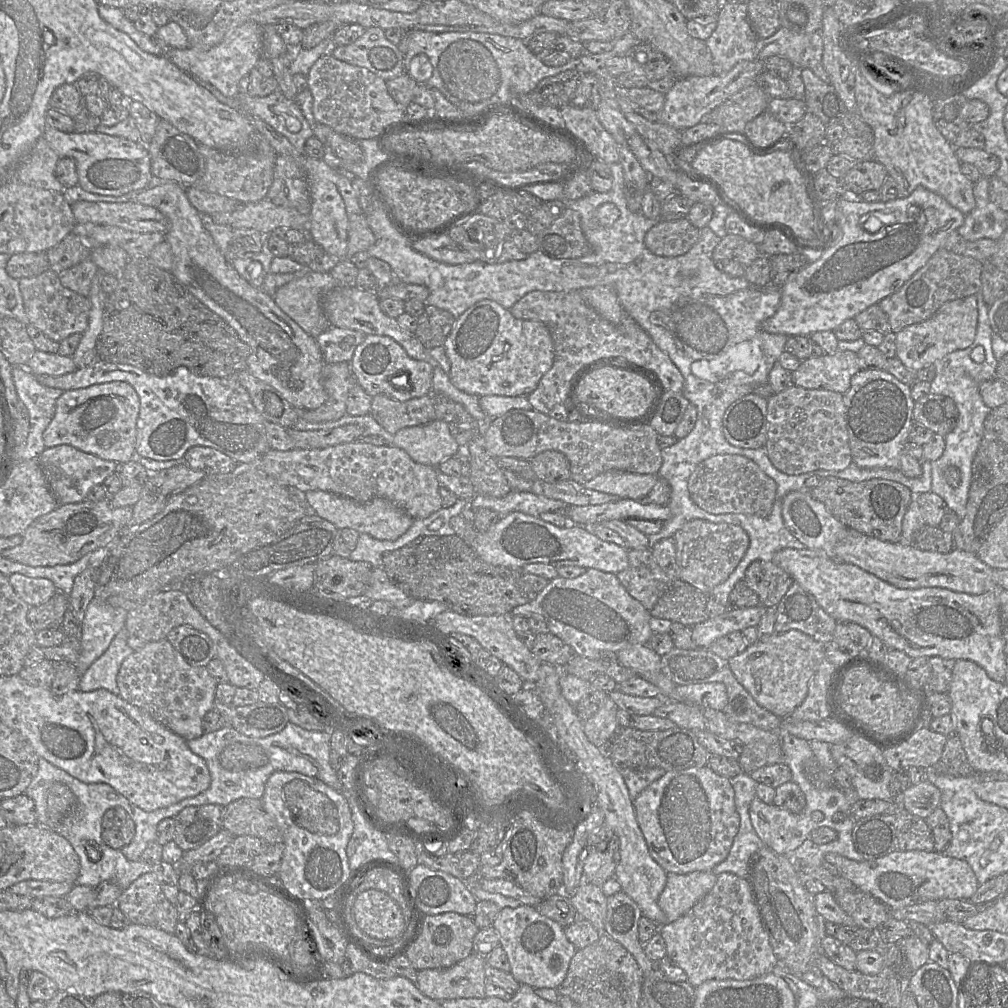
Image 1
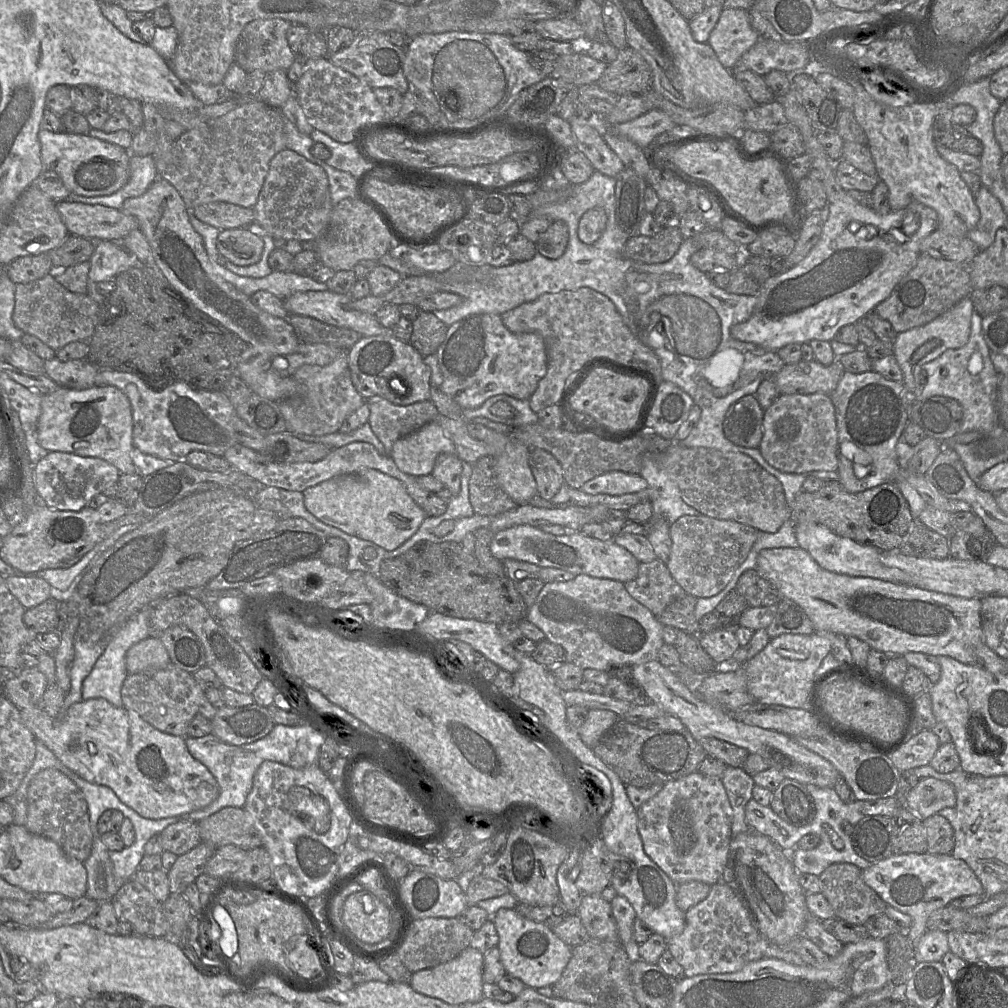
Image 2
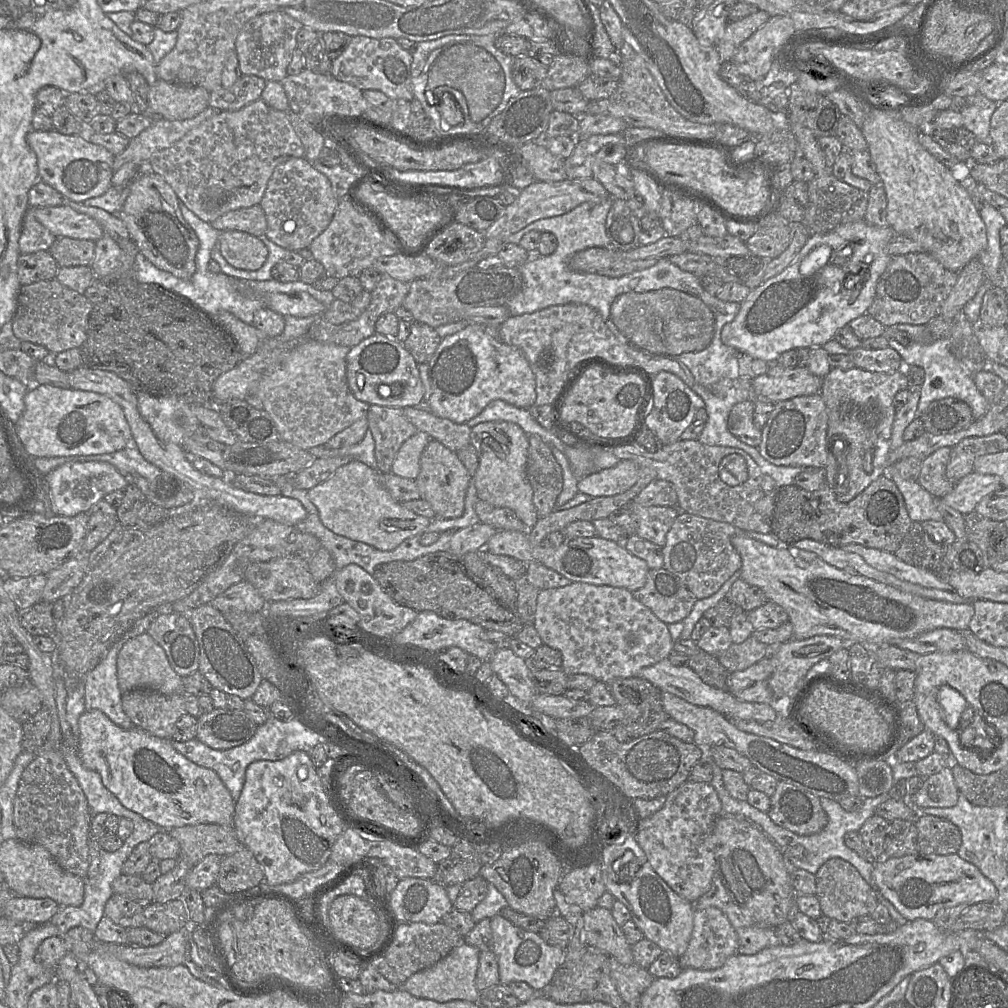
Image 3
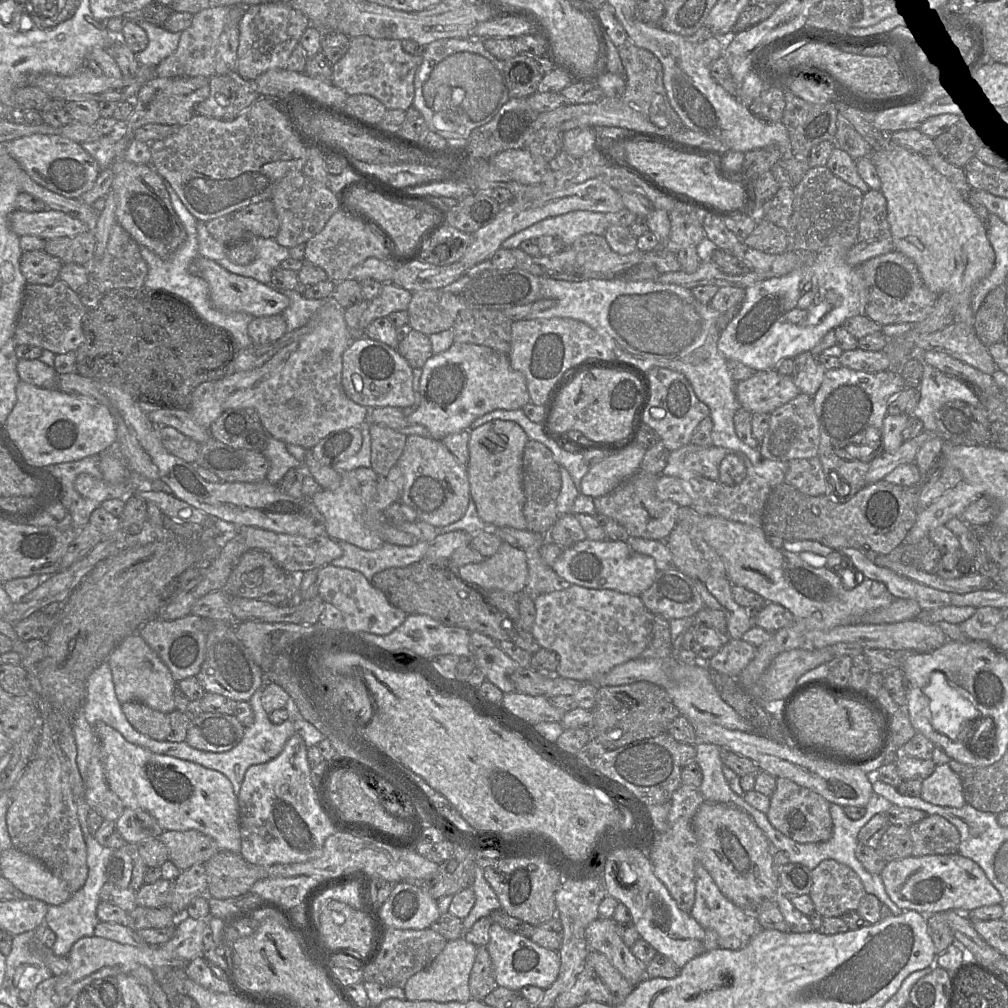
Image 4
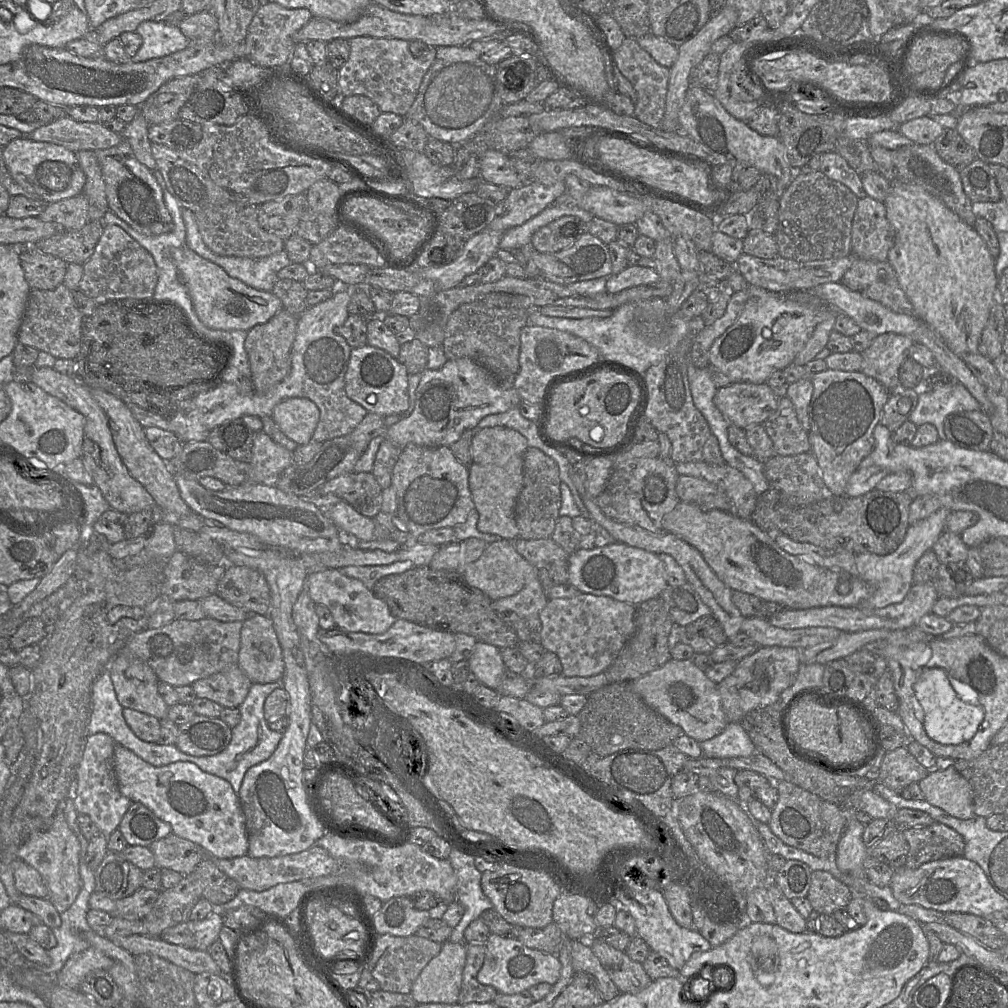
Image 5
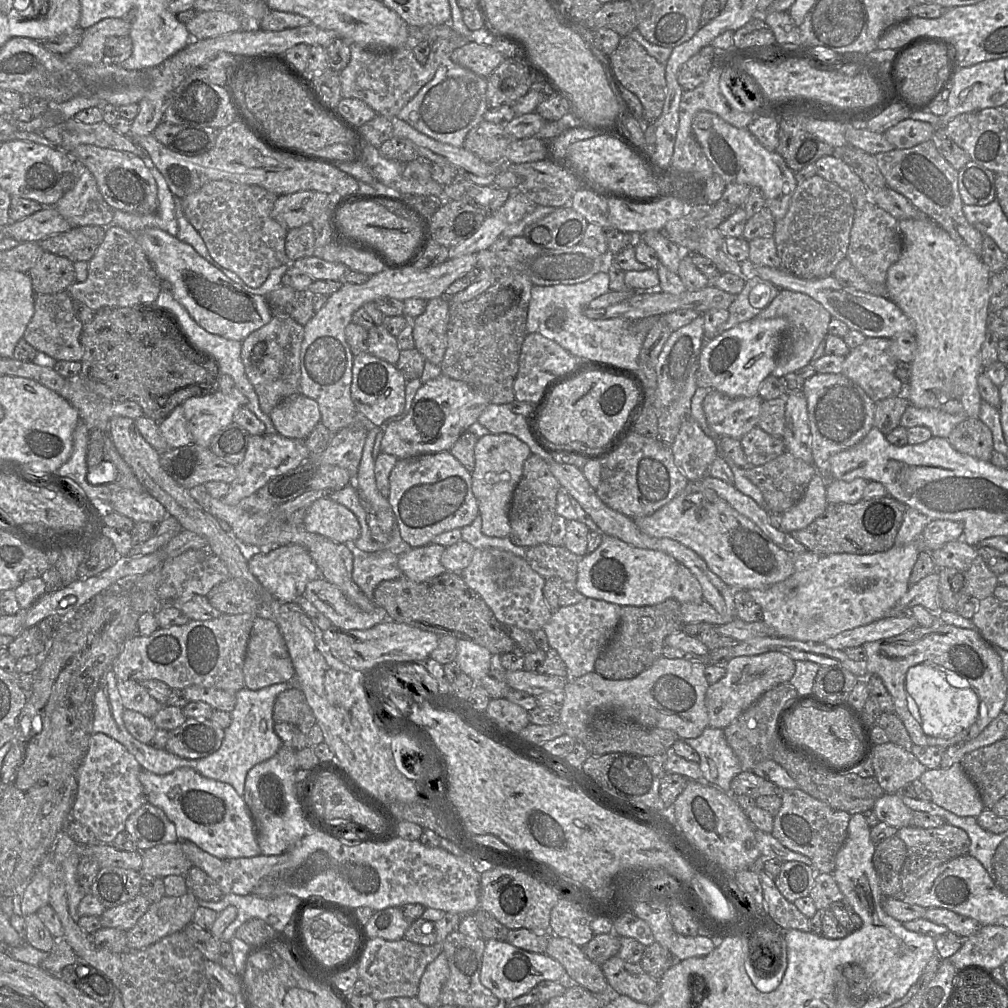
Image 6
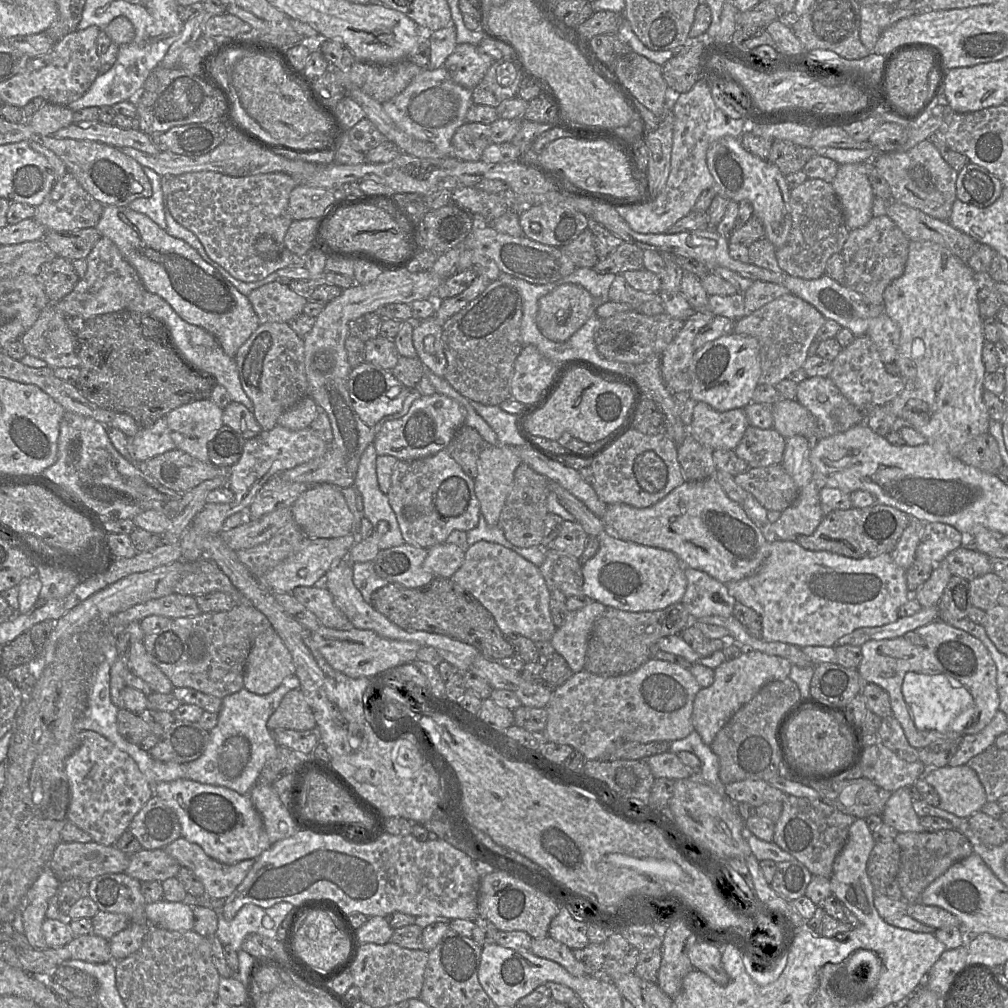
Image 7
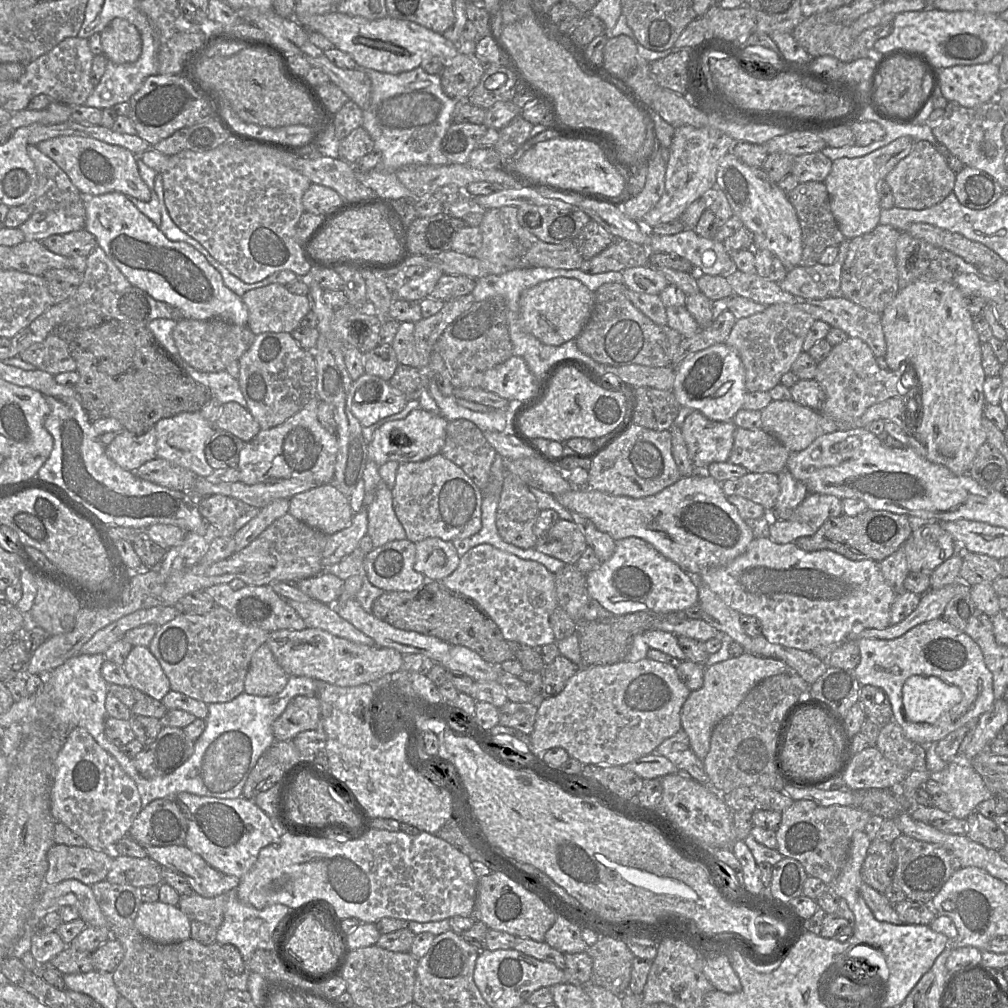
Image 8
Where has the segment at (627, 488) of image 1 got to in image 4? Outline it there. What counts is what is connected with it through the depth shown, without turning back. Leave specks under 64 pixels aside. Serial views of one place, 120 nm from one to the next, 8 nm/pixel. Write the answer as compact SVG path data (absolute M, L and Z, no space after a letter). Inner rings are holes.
M638 443L590 467L581 481L581 494L596 498L614 490L620 483L636 474L647 449Z

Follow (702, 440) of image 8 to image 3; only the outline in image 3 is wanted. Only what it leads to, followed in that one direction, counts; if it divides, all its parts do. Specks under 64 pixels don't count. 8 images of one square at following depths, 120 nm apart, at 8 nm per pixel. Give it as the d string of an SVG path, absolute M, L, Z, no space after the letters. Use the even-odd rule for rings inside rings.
M774 363L766 373L752 379L753 397L778 403L818 394L822 379L813 375L807 367L786 368Z

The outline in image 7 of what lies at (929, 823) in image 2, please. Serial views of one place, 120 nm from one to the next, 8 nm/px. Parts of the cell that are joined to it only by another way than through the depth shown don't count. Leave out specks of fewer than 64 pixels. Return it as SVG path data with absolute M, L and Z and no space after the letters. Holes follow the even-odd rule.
M954 828L934 832L898 832L894 841L900 847L900 865L896 879L903 899L908 904L918 902L927 886L953 864L974 853L972 844L967 837Z

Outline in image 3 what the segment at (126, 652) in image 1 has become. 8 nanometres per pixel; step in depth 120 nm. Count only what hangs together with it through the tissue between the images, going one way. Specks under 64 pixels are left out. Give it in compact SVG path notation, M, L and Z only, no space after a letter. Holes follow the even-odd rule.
M165 603L153 610L149 611L142 619L128 630L106 653L102 660L84 677L84 692L85 692L85 709L102 711L113 723L123 729L130 729L133 726L130 718L126 715L122 708L121 698L122 692L118 685L117 677L117 656L123 645L130 639L146 633L150 624L160 615L172 613L170 607L172 603Z

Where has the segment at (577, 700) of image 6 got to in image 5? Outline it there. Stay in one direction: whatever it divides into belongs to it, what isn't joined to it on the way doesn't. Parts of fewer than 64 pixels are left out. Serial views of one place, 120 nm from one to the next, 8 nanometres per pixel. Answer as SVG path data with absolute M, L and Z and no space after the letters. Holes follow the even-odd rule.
M671 658L660 668L633 680L632 691L637 693L650 708L680 726L684 734L699 743L720 734L730 723L722 708L717 684L690 659Z

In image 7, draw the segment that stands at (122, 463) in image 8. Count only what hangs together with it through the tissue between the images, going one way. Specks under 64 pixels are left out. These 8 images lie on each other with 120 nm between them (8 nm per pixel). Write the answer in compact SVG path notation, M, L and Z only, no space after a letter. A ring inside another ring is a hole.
M165 416L148 428L140 428L133 437L129 438L130 456L136 463L145 463L150 458L175 448Z

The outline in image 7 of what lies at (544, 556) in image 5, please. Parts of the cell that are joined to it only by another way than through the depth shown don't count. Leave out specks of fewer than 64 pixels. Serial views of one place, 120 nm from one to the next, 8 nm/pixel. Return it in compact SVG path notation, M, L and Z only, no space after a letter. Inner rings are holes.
M545 549L545 560L539 570L549 590L559 590L567 598L584 595L582 564L565 553Z

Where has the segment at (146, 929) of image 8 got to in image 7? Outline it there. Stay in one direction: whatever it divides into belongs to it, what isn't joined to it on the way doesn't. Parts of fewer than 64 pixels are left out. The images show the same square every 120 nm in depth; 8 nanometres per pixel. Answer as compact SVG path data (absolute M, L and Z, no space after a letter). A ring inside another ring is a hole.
M163 899L145 904L145 916L150 925L170 931L190 931L194 927L190 902L168 902Z

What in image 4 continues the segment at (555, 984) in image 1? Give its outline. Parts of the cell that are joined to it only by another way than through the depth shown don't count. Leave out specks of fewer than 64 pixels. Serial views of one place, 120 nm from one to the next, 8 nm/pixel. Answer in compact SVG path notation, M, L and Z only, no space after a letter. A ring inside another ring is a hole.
M497 923L491 924L489 935L490 941L486 947L498 986L520 991L524 986L533 985L546 990L555 982L560 970L558 951L544 948L529 937L507 930Z

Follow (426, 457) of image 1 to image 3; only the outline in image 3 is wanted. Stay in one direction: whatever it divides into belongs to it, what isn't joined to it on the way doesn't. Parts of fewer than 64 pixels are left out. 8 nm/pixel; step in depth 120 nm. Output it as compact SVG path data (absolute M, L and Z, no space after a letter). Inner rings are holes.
M421 431L407 439L396 454L391 473L415 480L420 472L420 457L430 440L431 437Z

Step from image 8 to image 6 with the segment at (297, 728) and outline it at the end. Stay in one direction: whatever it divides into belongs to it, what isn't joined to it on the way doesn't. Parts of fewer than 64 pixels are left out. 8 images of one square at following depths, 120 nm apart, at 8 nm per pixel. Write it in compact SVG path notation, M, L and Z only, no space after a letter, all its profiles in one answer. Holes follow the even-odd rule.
M292 686L278 694L273 706L274 722L288 722L296 725L301 731L308 730L315 724L315 718L305 695Z

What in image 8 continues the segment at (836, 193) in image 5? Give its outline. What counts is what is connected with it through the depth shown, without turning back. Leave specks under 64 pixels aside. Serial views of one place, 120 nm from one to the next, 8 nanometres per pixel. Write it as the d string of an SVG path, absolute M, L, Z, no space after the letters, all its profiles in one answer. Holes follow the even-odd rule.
M813 181L799 183L787 196L796 210L802 233L803 251L799 266L814 266L819 263L819 259L826 248L839 246L845 240L845 236L839 230L831 211L826 185L823 182Z

